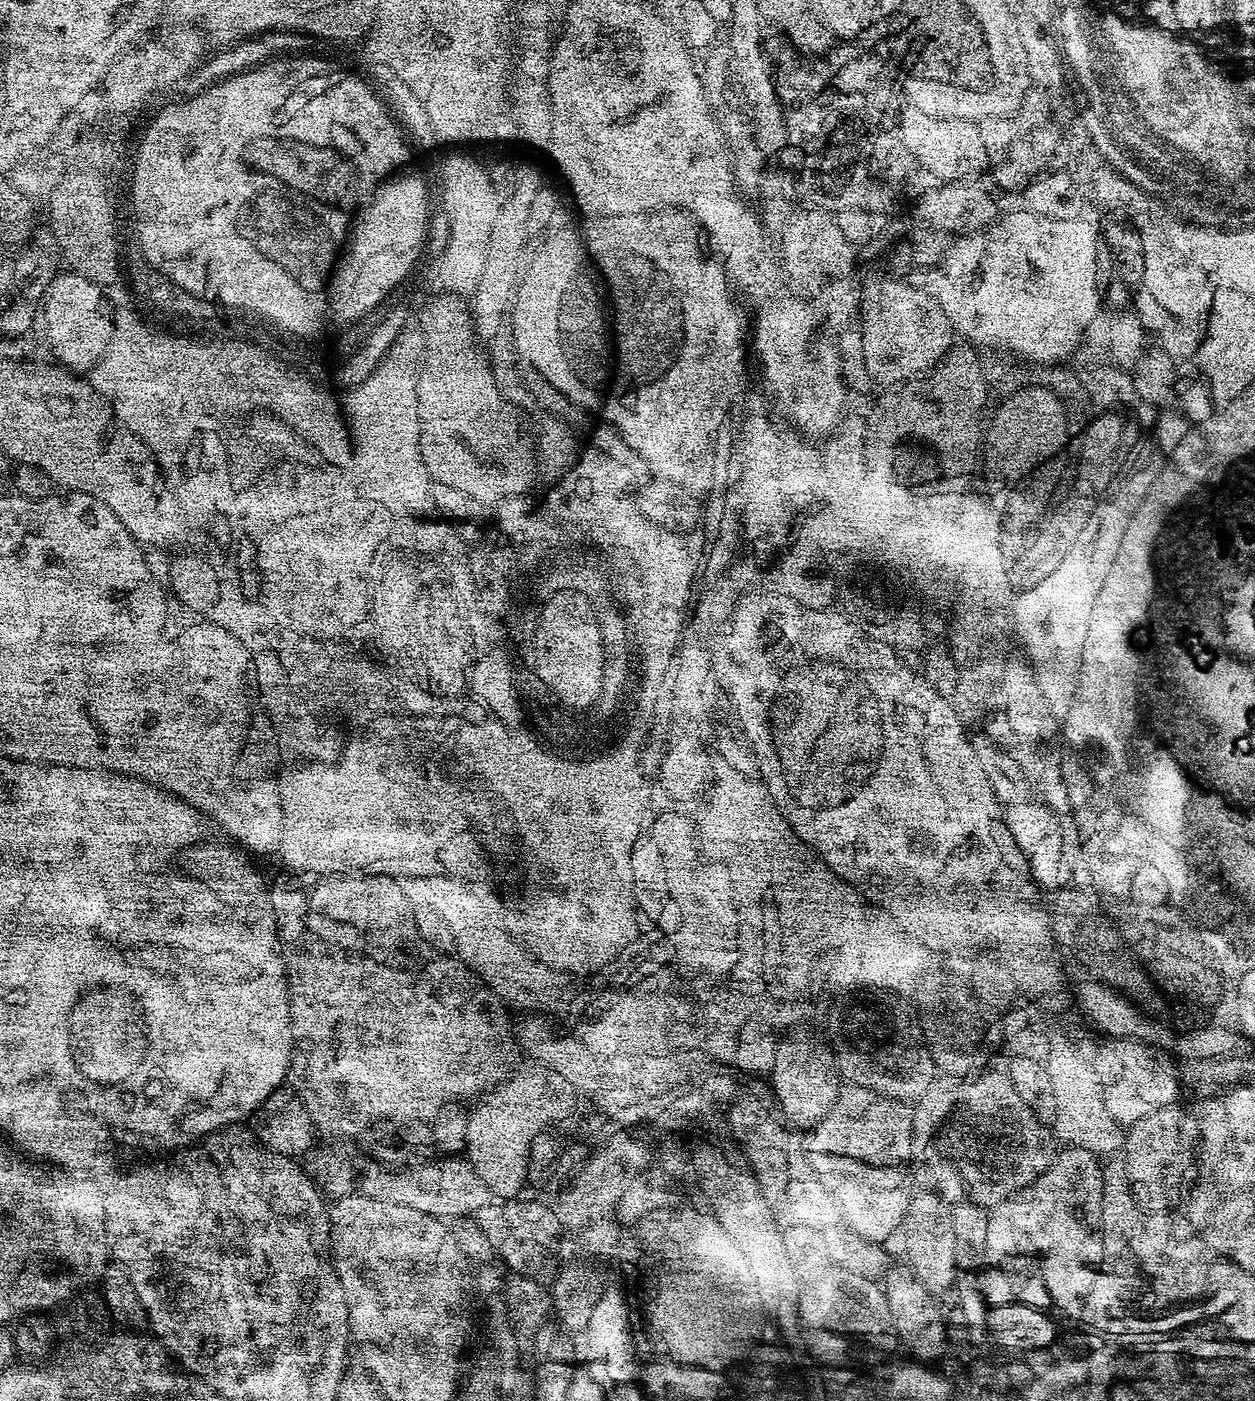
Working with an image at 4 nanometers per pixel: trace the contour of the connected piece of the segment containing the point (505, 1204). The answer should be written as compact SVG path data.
M501 1199L490 1206L482 1206L474 1217L478 1226L486 1234L490 1246L494 1246L499 1263L503 1267L523 1276L539 1277L548 1267L553 1267L556 1256L556 1243L560 1240L562 1225L556 1216L555 1207L547 1208L536 1200Z

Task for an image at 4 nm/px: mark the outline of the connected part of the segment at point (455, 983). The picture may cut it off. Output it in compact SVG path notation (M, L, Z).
M330 876L315 885L316 889L308 892L308 913L306 914L306 934L302 934L296 952L287 957L286 971L288 974L288 1005L290 1006L290 1026L292 1027L292 1061L288 1067L287 1083L290 1085L291 1091L295 1092L298 1099L302 1102L302 1106L306 1106L306 1114L310 1114L313 1125L317 1129L320 1128L325 1132L328 1138L356 1138L363 1134L372 1124L382 1122L383 1120L394 1120L401 1122L425 1121L431 1122L447 1104L455 1104L457 1102L465 1102L473 1096L479 1097L483 1093L487 1093L492 1089L500 1086L512 1073L518 1068L516 1059L522 1056L520 1045L517 1043L516 1028L514 1020L508 1017L509 1009L506 1007L505 1001L501 1000L463 960L452 954L436 952L432 948L427 948L422 942L422 934L418 934L418 926L414 926L414 905L408 898L408 893L404 890L404 885L400 881L390 878L389 876Z

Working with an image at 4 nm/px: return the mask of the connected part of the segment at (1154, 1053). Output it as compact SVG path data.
M1108 1038L1103 1042L1105 1044L1094 1055L1094 1063L1106 1110L1110 1110L1110 1118L1130 1125L1154 1110L1177 1103L1177 1061L1169 1053L1142 1040L1131 1038Z

